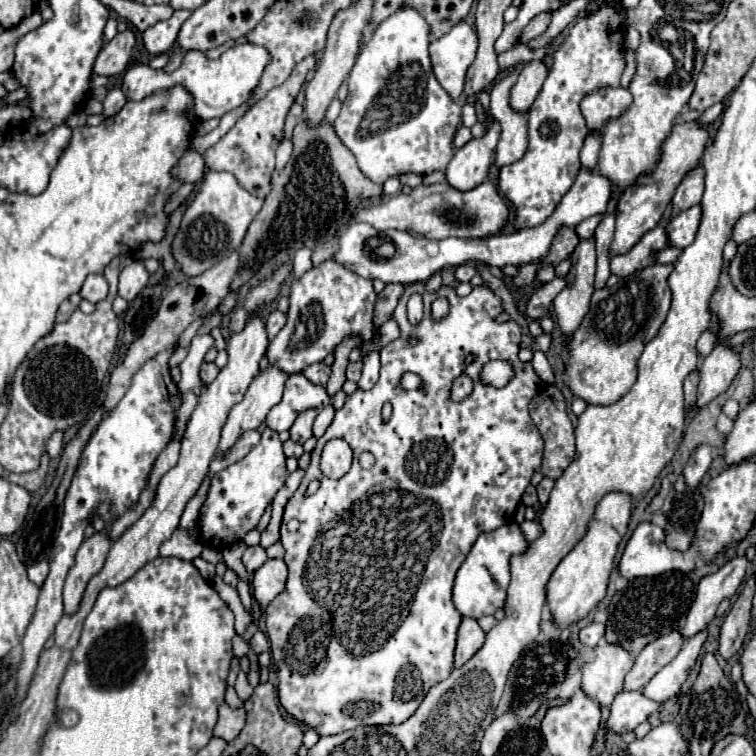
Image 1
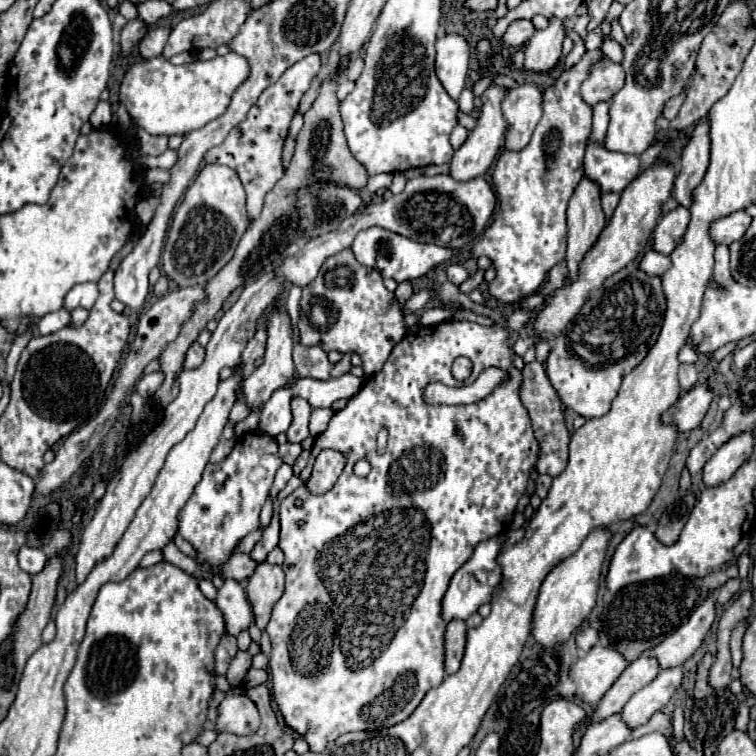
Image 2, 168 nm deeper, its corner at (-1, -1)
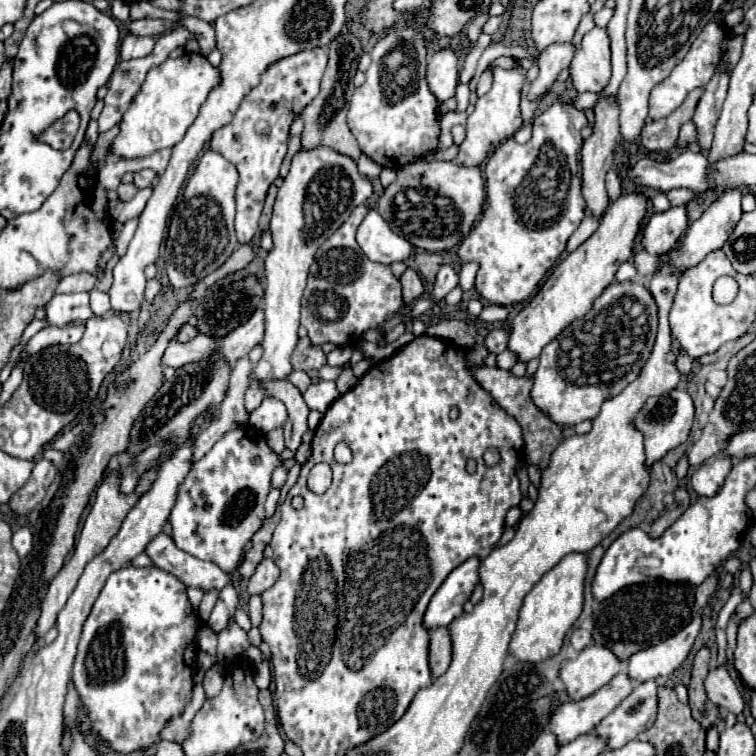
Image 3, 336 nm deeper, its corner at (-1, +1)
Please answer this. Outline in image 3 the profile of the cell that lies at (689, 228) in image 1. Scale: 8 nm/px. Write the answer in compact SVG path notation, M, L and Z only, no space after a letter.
M687 203L671 207L665 213L655 213L651 215L643 229L641 245L651 255L667 253L677 243L677 237L687 229L687 225L689 225Z

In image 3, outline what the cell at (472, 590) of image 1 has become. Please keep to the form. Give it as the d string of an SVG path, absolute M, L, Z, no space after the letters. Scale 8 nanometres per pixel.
M471 557L453 569L437 593L431 597L423 615L425 629L447 627L455 617L463 613L463 603L471 597L473 587L479 583L479 559Z

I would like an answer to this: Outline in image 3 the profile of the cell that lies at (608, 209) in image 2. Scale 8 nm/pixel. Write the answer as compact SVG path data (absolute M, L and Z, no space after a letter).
M609 169L609 173L607 173L607 193L609 193L611 201L615 201L621 195L621 179L615 169Z

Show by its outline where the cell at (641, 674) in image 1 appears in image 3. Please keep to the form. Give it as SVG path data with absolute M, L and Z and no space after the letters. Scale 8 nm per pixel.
M619 673L607 685L597 689L593 695L589 695L581 701L567 701L567 703L559 705L557 709L553 709L545 729L557 737L557 745L567 745L573 739L577 739L579 735L591 733L601 723L601 719L607 717L631 693L631 689L633 689L633 681L629 681L629 677L625 677L625 673Z

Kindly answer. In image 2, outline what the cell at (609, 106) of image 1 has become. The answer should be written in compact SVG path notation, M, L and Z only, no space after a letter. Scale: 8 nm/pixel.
M607 57L593 67L589 79L581 85L581 97L587 105L597 105L609 101L625 85L625 71L619 63L609 61Z

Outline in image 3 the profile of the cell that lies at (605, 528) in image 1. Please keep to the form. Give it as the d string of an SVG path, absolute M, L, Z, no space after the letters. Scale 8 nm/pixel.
M569 553L533 587L519 611L517 627L509 643L509 655L513 655L521 663L539 663L559 653L565 633L571 629L583 609L585 571L587 555Z

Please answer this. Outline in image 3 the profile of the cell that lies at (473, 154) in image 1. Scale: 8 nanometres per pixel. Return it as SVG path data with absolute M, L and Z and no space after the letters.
M495 69L493 71L491 91L477 99L475 111L467 117L467 137L459 145L459 155L455 157L459 165L479 165L487 157L491 145L513 137L515 131L523 125L521 109L519 109L523 83L525 83L525 75L519 75L519 69Z

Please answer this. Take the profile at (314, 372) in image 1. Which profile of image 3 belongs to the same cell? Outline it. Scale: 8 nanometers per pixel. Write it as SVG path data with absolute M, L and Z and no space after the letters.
M309 337L299 339L293 357L291 357L293 369L301 369L301 371L311 371L311 369L321 369L325 365L325 353L319 345L313 345L309 341Z

